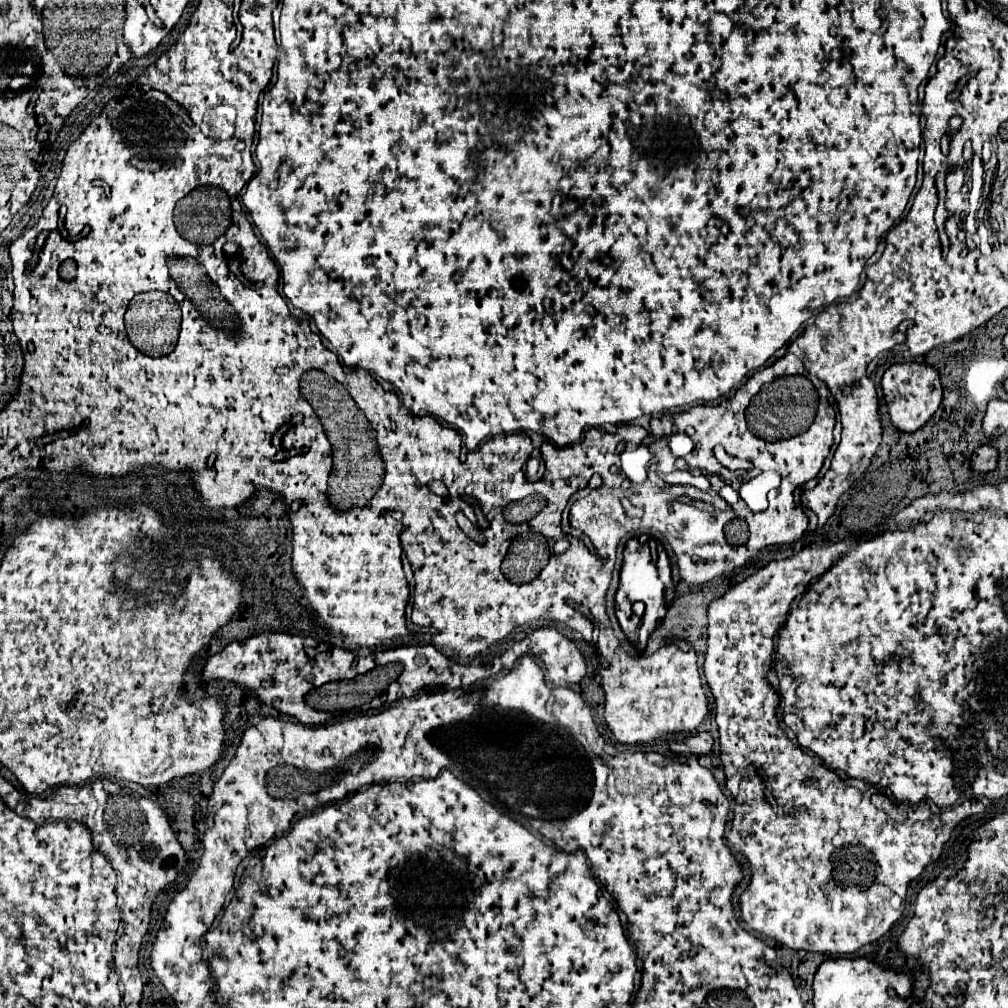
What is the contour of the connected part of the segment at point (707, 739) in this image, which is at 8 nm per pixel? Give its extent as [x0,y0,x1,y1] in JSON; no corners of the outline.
[686,732,714,756]

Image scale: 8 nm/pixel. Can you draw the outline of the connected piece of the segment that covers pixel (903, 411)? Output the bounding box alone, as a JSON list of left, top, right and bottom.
[882,362,942,432]

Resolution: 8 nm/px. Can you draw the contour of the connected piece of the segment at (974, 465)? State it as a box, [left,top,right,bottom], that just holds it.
[970,444,998,472]

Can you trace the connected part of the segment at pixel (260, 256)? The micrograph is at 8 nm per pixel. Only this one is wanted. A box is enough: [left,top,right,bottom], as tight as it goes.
[242,240,278,284]

